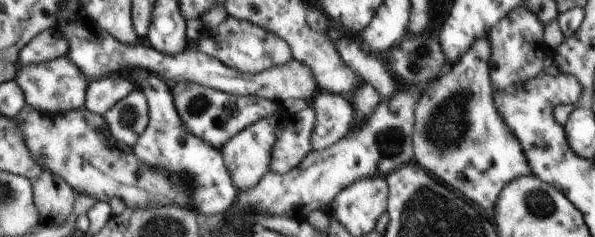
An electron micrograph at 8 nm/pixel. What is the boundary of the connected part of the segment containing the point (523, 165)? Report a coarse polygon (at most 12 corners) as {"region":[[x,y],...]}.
{"region":[[490,42],[416,104],[412,162],[492,212],[532,175]]}

